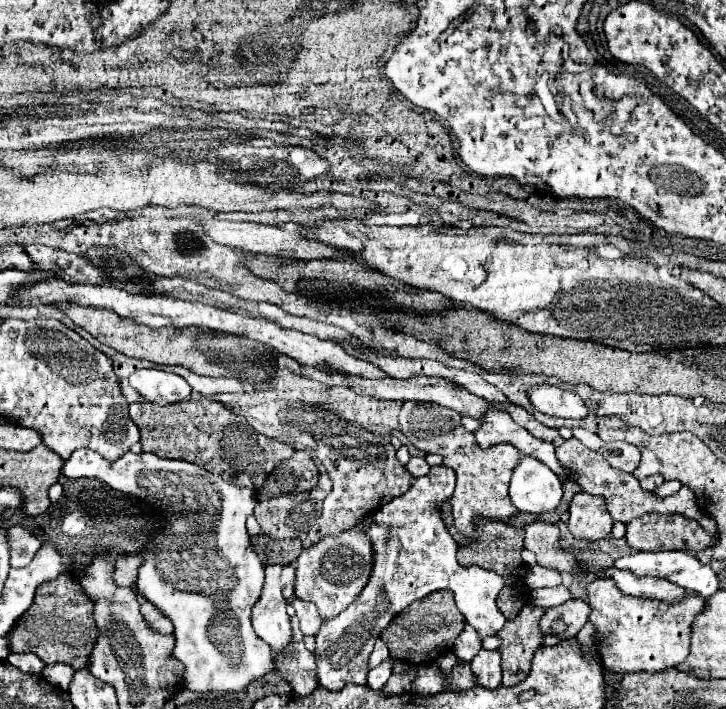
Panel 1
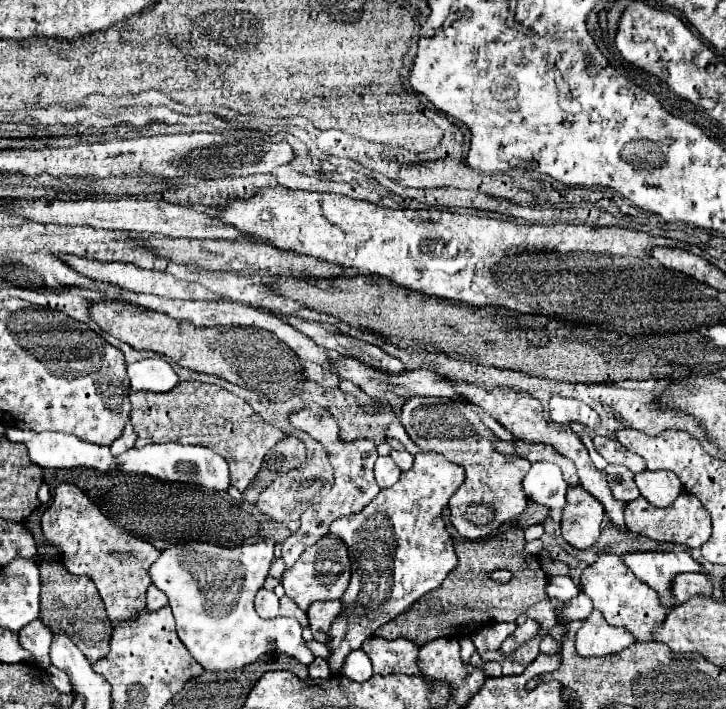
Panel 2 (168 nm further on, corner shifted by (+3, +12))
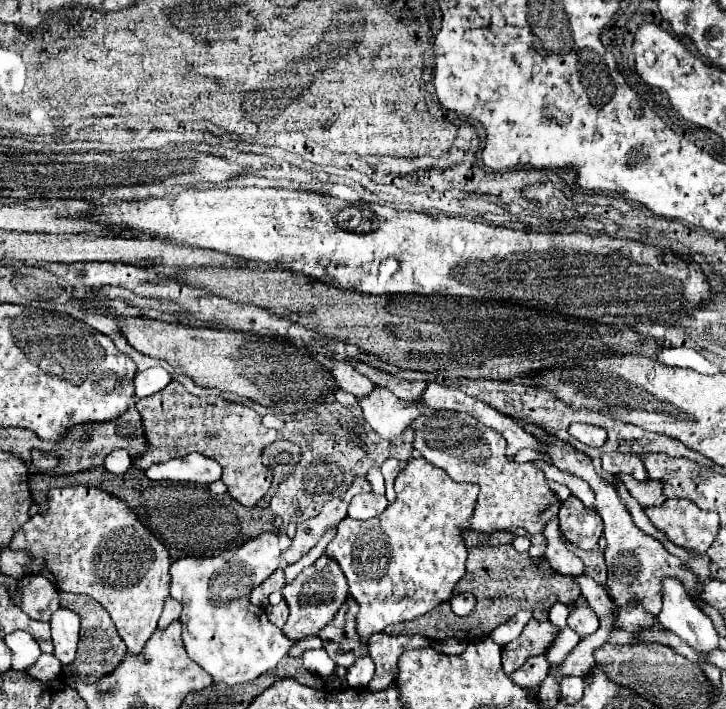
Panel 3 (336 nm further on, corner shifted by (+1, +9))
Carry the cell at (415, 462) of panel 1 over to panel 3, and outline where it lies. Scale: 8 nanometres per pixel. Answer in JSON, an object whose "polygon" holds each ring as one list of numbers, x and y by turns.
{"polygon":[[386,459,382,463,382,475,384,475,384,481,386,481,386,499,388,501,394,501,396,499,396,491,394,491,394,479,396,475,400,473,402,469,402,463,396,461,396,459]]}

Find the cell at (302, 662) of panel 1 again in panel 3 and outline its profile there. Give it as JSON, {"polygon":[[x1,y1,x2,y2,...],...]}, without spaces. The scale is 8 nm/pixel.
{"polygon":[[322,555,318,557,310,567,306,567,290,585,284,587,284,599,286,601,280,601,278,605,268,605,266,607,266,615,268,619,276,625,276,627,282,627,282,633,288,637,288,639,294,639,294,641,300,641,308,635,318,635,320,629,324,629,332,619,334,615,338,613,340,605,348,599,348,583,346,583,346,577,342,575,338,563,334,559,328,559,328,555]]}

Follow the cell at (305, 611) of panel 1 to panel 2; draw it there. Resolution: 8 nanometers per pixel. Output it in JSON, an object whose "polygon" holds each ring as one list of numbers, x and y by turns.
{"polygon":[[326,600,326,602,314,602,308,608,308,620,310,620,310,628,314,634,314,640,326,644,326,632,334,620,334,616,338,616,342,608,340,600]]}

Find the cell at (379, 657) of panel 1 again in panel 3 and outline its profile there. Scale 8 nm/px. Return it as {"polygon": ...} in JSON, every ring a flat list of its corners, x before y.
{"polygon":[[386,633,372,635,368,641,368,647,370,647,370,657,376,665,376,673,374,673,372,681,368,683,368,691,376,693,376,691,388,689,396,679,398,657,406,649,422,649,428,645,430,645,430,639,426,639,422,635,410,635,410,637,386,635]]}

